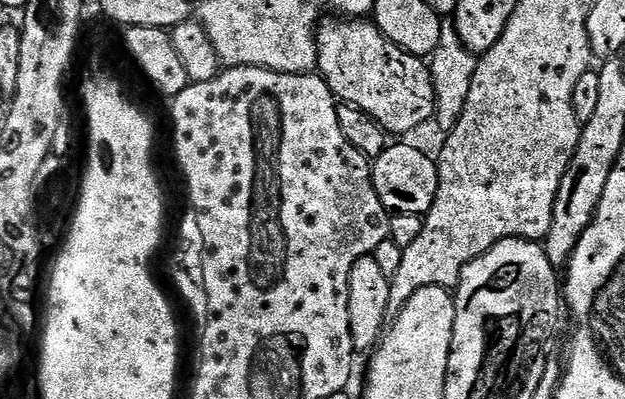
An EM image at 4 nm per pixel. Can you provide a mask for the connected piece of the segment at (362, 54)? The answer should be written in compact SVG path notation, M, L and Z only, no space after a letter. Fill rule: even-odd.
M328 18L316 29L318 58L316 67L319 75L324 77L326 86L336 95L337 101L352 104L358 110L370 114L377 120L385 132L404 138L407 132L420 128L436 115L436 95L432 85L429 65L419 56L403 52L397 44L390 42L381 34L380 29L368 18Z

